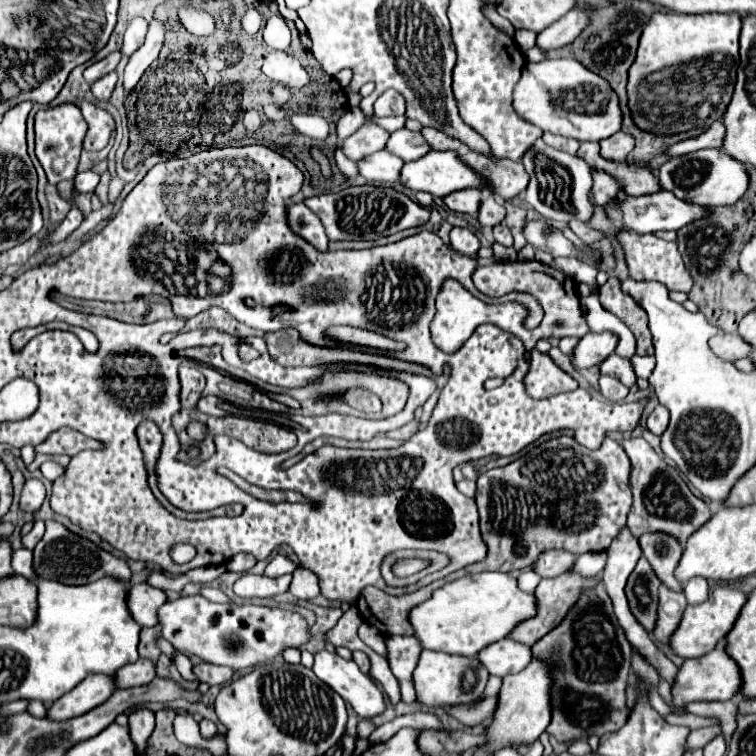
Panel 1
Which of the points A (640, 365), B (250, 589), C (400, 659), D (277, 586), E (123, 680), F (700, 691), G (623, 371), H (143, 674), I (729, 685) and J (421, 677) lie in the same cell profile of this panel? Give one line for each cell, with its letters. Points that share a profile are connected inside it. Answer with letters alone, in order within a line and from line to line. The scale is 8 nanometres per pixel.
A
B D
C
E H
F I
G
J

